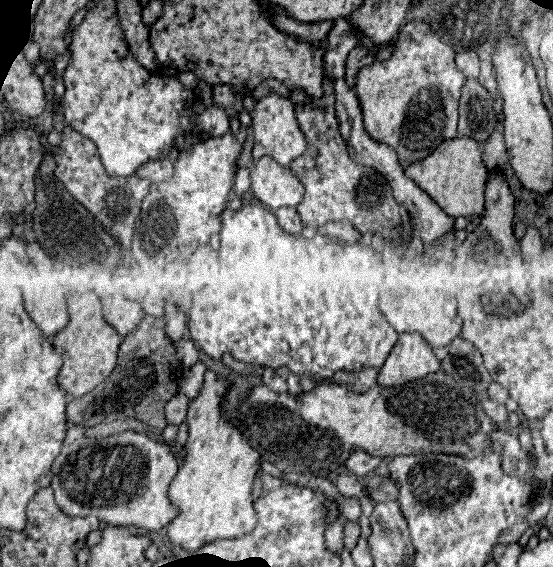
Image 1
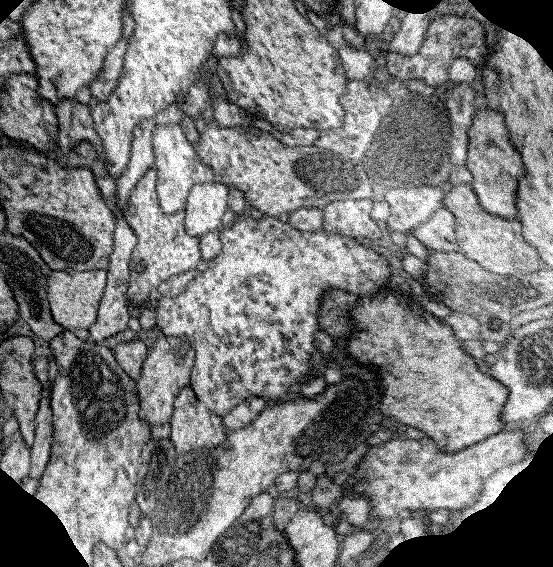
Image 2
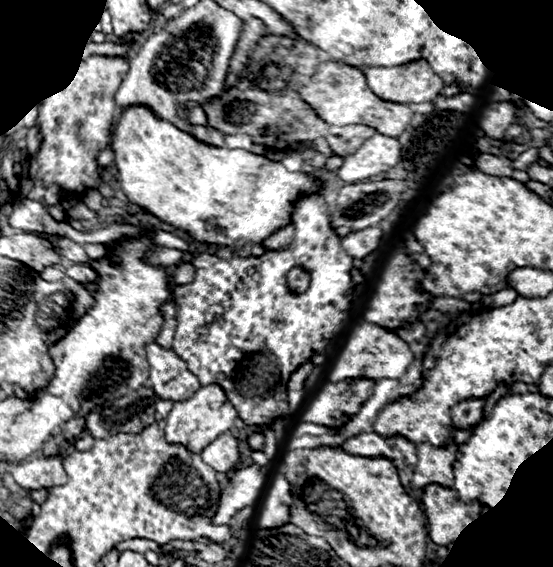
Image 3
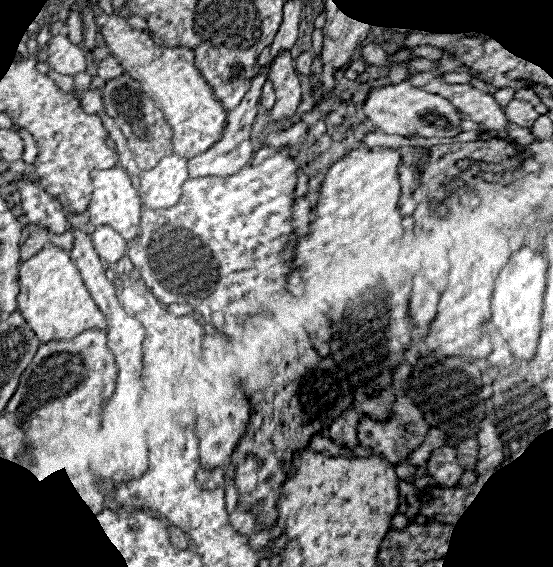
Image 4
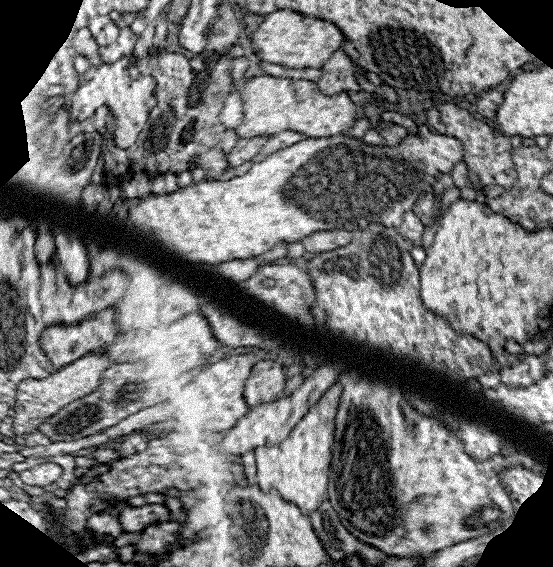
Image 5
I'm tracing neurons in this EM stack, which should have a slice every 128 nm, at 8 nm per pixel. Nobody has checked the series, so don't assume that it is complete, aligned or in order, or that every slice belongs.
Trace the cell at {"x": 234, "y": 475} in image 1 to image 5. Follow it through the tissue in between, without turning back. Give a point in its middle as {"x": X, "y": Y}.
{"x": 294, "y": 191}

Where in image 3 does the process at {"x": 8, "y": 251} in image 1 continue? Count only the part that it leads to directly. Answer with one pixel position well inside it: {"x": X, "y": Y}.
{"x": 417, "y": 81}

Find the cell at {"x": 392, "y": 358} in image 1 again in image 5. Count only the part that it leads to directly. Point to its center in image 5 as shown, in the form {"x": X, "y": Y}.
{"x": 184, "y": 344}

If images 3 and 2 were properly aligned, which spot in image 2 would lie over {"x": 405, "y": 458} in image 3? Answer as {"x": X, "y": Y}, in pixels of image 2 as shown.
{"x": 85, "y": 155}

